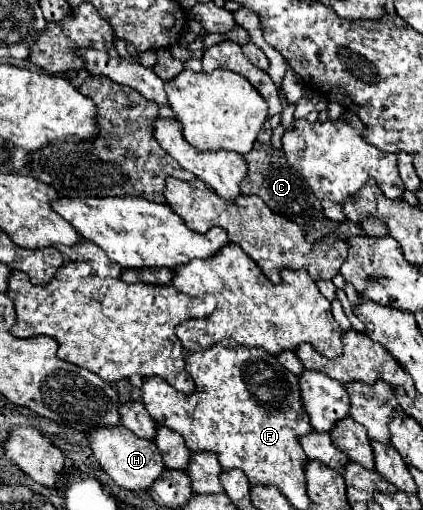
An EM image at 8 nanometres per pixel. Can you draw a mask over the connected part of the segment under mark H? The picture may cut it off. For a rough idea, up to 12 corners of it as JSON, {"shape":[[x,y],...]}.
{"shape":[[123,425],[95,427],[89,447],[123,489],[165,469],[157,445]]}

